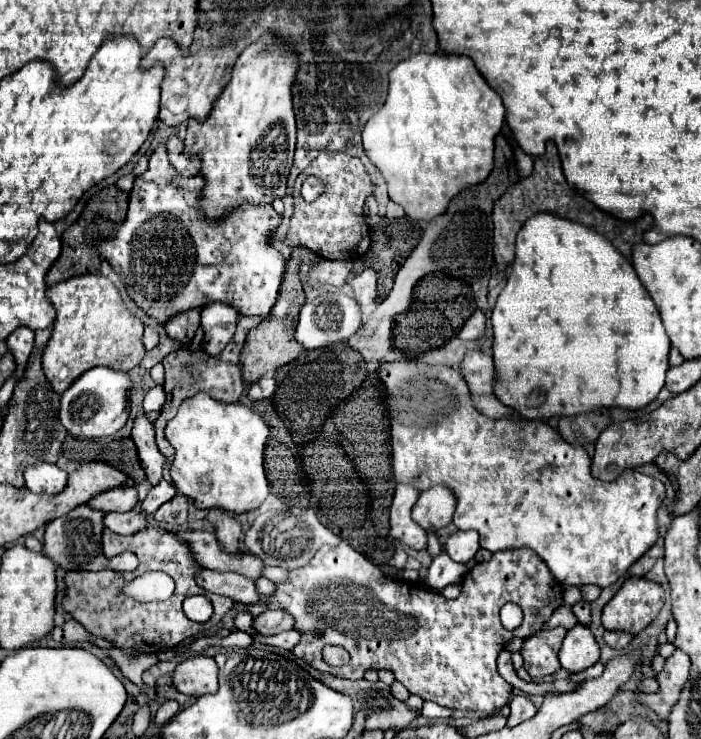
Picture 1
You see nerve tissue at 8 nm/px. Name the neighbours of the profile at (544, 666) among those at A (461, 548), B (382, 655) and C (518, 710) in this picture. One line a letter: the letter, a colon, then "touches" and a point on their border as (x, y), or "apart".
A: apart
B: touches (533, 632)
C: apart

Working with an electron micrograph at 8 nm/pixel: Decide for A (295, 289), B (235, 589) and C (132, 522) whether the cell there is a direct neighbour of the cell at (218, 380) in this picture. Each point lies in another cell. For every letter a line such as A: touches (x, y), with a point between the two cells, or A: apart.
A: touches (242, 374)
B: apart
C: apart

